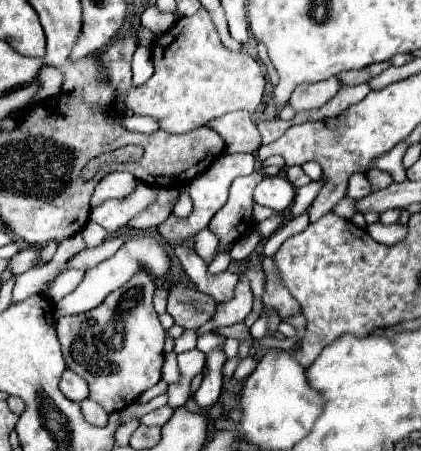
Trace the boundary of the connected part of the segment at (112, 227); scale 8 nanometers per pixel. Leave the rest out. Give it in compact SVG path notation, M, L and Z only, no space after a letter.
M138 184L134 194L128 196L126 200L106 200L104 204L92 208L90 212L90 220L98 222L108 234L120 230L122 226L126 226L134 216L138 216L138 212L146 210L146 204L152 202L152 188L148 188L146 184Z

